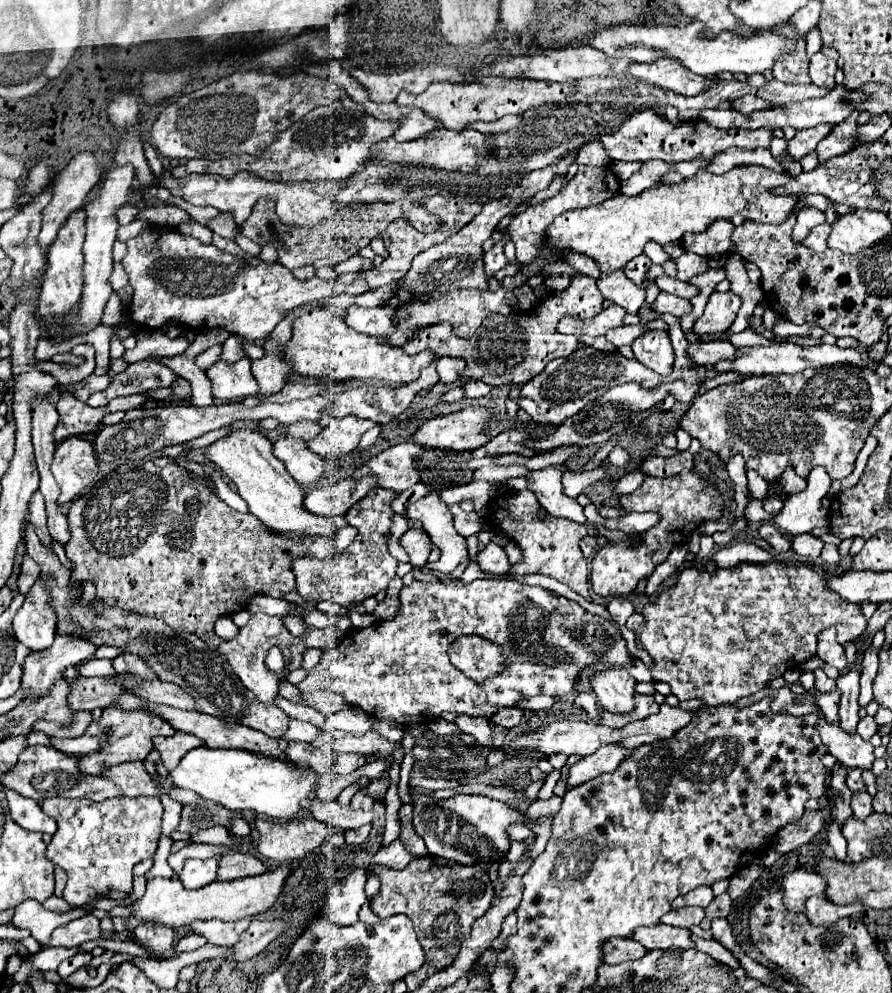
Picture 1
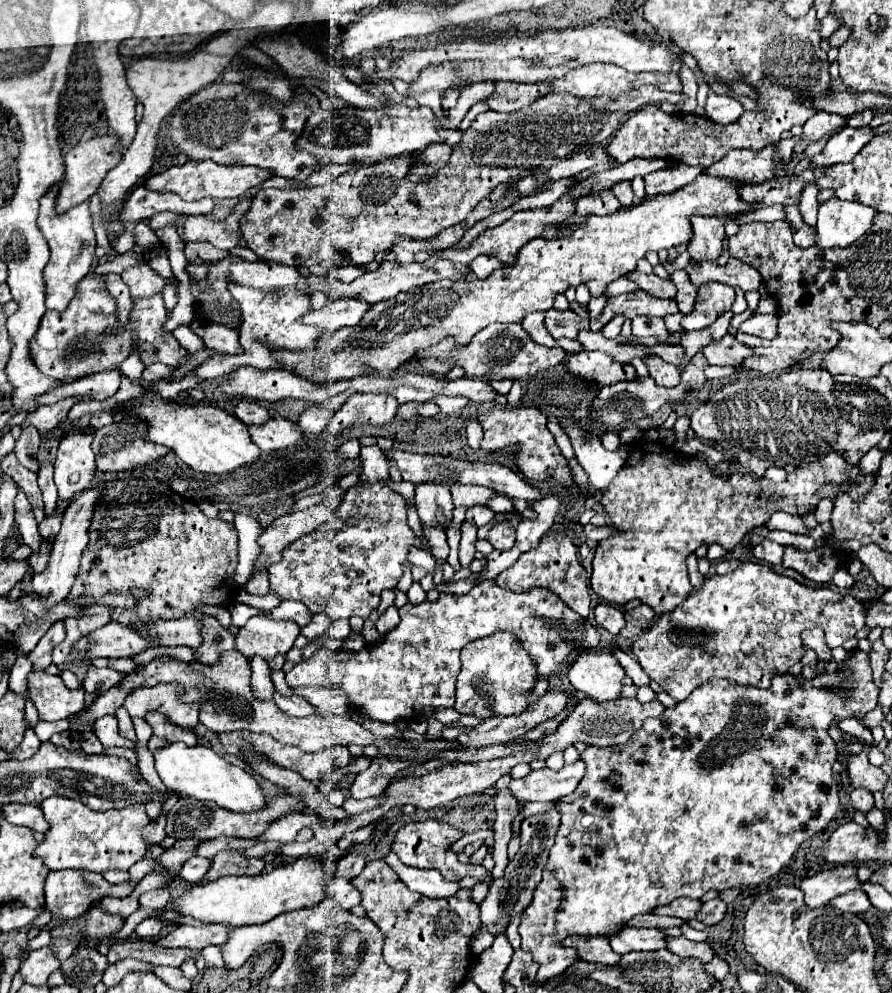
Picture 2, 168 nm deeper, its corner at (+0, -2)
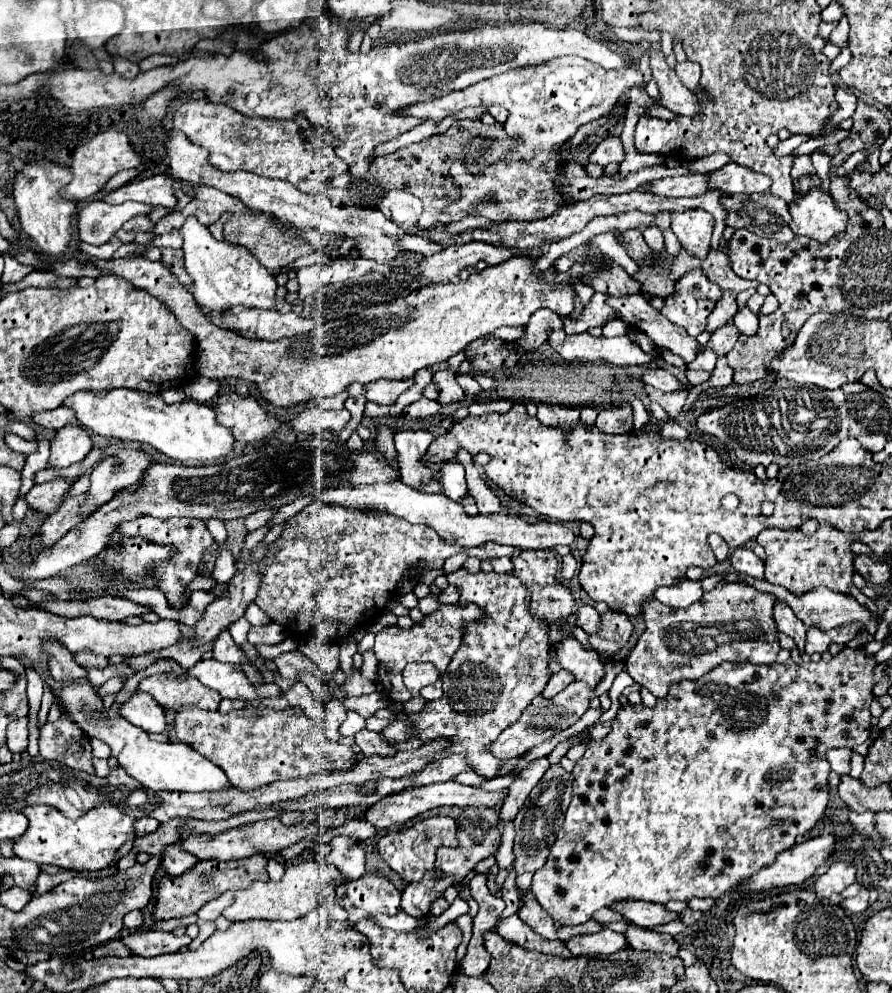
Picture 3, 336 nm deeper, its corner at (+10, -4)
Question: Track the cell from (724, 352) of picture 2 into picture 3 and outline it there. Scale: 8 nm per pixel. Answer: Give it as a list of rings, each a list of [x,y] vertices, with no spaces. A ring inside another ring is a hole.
[[[633,294],[623,298],[609,296],[607,304],[619,314],[619,318],[625,324],[645,332],[655,346],[671,350],[685,362],[695,360],[699,348],[697,340],[691,338],[683,328],[677,328],[673,322],[669,322],[659,310],[655,310],[649,304],[649,300],[643,294]]]

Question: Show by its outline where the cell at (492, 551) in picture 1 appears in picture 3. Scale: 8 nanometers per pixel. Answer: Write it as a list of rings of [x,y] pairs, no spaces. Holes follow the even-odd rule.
[[[429,594],[427,598],[421,598],[419,600],[419,604],[417,604],[417,608],[421,610],[421,614],[423,616],[427,616],[427,614],[431,614],[431,612],[435,612],[437,610],[437,596],[435,594]]]

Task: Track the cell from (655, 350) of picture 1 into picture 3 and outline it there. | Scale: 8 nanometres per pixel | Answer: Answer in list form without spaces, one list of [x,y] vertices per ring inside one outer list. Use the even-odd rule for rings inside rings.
[[[647,368],[643,374],[643,382],[663,392],[675,392],[675,390],[687,388],[687,384],[679,382],[675,376],[671,376],[667,370],[661,370],[661,368]]]

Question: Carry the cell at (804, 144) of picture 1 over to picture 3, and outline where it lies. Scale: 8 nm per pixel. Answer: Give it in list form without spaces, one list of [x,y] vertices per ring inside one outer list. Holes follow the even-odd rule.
[[[689,174],[689,176],[675,176],[675,178],[661,178],[653,180],[649,186],[651,194],[657,196],[699,196],[707,192],[709,174]]]

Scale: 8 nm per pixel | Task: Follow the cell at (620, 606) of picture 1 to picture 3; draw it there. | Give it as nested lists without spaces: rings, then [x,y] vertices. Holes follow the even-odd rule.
[[[581,606],[577,612],[577,626],[583,628],[587,634],[597,632],[597,624],[599,624],[599,614],[593,606]]]

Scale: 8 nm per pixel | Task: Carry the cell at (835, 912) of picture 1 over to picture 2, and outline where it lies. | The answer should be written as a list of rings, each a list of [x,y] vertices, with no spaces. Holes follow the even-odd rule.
[[[855,888],[847,894],[841,894],[841,896],[835,896],[831,902],[829,902],[831,908],[837,908],[841,912],[851,912],[851,914],[863,914],[867,912],[867,908],[871,906],[867,894],[861,890],[861,888]]]

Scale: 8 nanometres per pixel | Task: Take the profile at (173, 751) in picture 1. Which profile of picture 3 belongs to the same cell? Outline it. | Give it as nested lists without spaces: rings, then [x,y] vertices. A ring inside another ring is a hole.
[[[139,690],[133,692],[131,698],[119,706],[119,714],[149,734],[151,732],[169,734],[163,708],[153,700],[153,696],[145,692]]]

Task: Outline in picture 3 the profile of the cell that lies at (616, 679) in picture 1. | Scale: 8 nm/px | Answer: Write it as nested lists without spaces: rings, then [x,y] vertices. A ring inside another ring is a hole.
[[[573,636],[557,642],[555,648],[557,648],[555,650],[557,662],[565,670],[571,670],[577,680],[587,682],[591,688],[593,688],[593,684],[601,682],[601,676],[605,674],[605,670],[603,670],[599,656],[593,650],[583,648],[583,644],[579,644]]]

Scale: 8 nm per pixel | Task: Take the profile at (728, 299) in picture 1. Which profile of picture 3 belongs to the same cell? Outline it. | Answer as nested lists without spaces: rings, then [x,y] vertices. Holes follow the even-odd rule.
[[[695,268],[675,282],[673,294],[665,298],[661,312],[665,312],[673,324],[685,328],[689,336],[699,336],[721,294],[721,288],[711,282],[701,268]]]

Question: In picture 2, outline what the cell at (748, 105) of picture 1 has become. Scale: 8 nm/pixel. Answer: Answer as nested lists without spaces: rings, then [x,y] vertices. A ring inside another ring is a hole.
[[[709,92],[707,104],[705,104],[705,114],[717,124],[731,124],[739,120],[739,116],[745,112],[743,104],[731,96],[717,96]]]

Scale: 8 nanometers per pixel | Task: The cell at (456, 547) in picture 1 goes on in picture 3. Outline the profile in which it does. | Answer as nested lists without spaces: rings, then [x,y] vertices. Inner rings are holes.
[[[403,430],[395,434],[399,472],[405,484],[419,488],[431,480],[431,470],[423,464],[423,456],[431,442],[433,434],[427,430]]]

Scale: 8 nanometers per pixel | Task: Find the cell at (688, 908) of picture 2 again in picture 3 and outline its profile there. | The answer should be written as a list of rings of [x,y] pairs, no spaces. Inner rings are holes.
[[[621,900],[621,902],[613,902],[609,908],[617,914],[621,914],[627,922],[631,922],[635,926],[643,926],[643,928],[677,920],[675,912],[669,912],[669,910],[665,910],[663,904],[653,904],[653,902]]]

